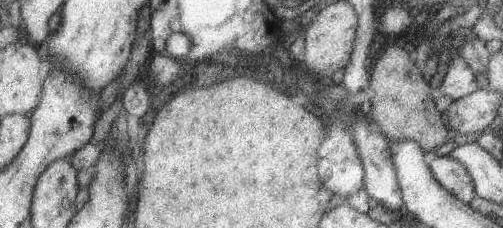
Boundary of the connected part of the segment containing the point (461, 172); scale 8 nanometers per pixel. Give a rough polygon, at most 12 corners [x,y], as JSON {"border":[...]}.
{"border":[[431,156],[435,178],[467,204],[477,196],[474,178],[460,160]]}

